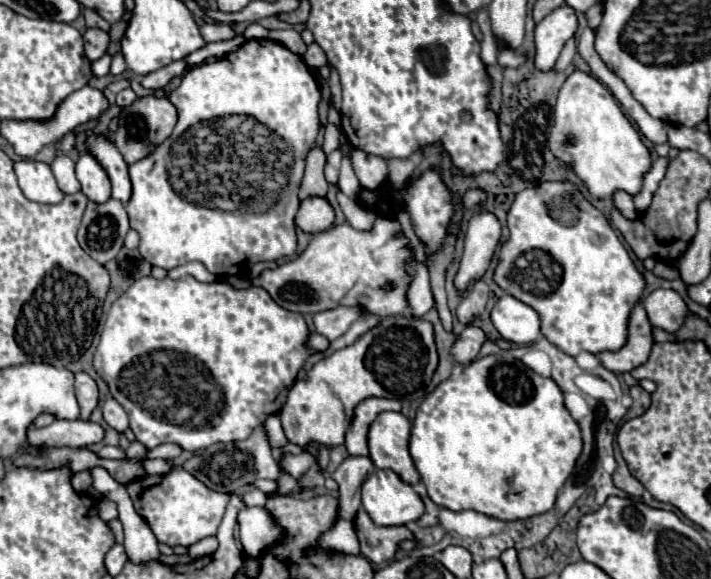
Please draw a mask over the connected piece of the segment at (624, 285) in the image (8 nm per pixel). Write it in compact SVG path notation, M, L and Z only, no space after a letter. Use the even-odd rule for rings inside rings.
M547 183L547 185L539 185L539 187L535 187L535 189L525 189L523 193L519 193L519 197L515 197L515 201L513 201L509 213L507 213L507 223L509 223L511 235L509 235L509 241L507 241L507 243L503 245L503 249L501 249L501 261L499 261L497 269L495 269L495 281L497 281L497 285L499 285L501 289L505 289L507 293L511 293L515 299L519 299L519 301L523 301L525 305L533 307L533 309L539 313L539 317L541 317L541 333L543 333L553 345L557 345L559 349L563 349L567 355L575 357L575 355L579 355L581 351L601 353L601 351L617 351L617 349L621 349L621 347L627 343L627 321L629 321L629 315L631 315L633 307L641 301L641 295L643 295L643 291L645 291L645 277L635 269L635 265L633 265L633 261L631 261L627 249L625 249L623 243L617 239L617 235L615 235L615 231L611 229L611 225L609 225L609 221L605 219L605 215L603 215L599 209L595 209L595 207L579 193L579 189L577 189L575 185L571 185L571 183ZM547 193L563 193L563 197L567 197L567 199L555 197L555 195L547 195ZM575 207L577 207L577 211L579 211L577 219L571 221L571 225L561 225L559 221L561 221L565 215L575 215Z

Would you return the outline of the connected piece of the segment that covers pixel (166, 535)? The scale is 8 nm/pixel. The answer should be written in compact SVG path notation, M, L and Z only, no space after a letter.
M175 467L169 475L163 475L159 481L163 481L163 483L161 485L151 485L151 487L147 487L147 483L141 483L141 481L133 481L133 483L127 485L127 493L133 499L135 511L149 523L149 527L153 527L153 533L155 533L159 543L167 543L171 547L173 545L189 547L203 537L215 535L215 531L219 527L219 521L221 521L221 517L225 513L225 507L227 507L227 495L225 493L215 493L215 491L207 489L201 481L191 477L191 473L187 473L179 467Z

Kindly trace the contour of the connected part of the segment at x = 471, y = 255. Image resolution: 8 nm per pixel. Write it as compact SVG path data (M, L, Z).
M477 209L467 223L465 255L461 259L459 273L455 277L457 289L467 289L471 283L483 277L491 265L491 257L499 245L501 223L485 209Z

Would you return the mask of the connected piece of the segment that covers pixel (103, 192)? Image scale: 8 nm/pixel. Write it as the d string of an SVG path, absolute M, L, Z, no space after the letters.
M83 153L77 161L77 177L83 187L83 193L87 199L95 203L103 203L111 197L111 181L101 163L91 155Z

